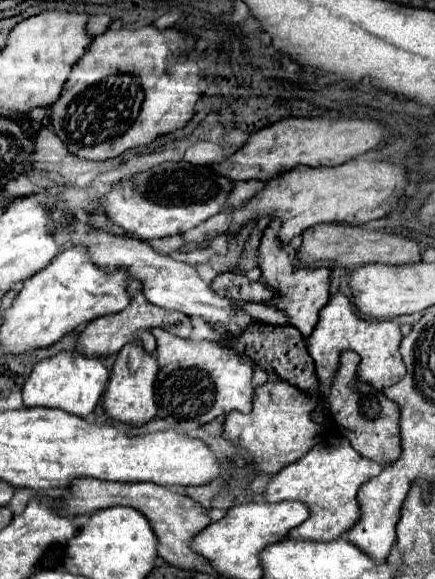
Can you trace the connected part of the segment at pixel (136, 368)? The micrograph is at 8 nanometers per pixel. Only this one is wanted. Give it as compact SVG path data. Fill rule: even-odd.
M133 340L127 346L123 346L117 354L117 360L111 370L111 378L103 396L103 408L105 412L121 422L141 426L149 422L157 414L157 404L155 404L155 380L157 380L157 358L141 346L141 342Z

